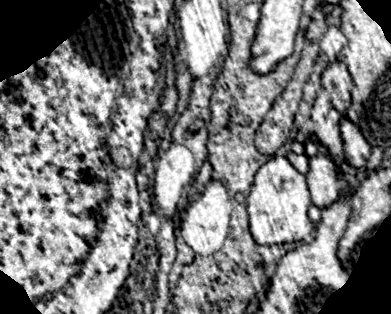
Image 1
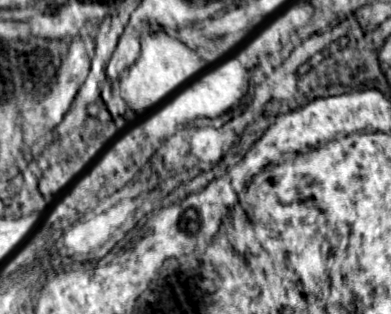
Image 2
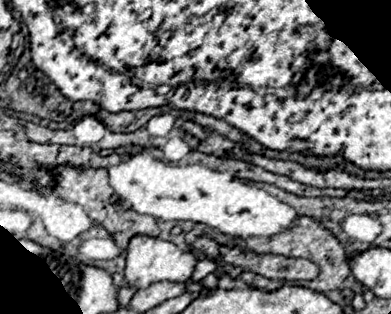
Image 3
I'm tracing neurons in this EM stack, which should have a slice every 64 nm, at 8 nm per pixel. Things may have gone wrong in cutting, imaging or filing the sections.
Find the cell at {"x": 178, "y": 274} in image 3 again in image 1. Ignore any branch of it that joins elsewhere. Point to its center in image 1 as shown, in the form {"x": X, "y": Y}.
{"x": 278, "y": 202}

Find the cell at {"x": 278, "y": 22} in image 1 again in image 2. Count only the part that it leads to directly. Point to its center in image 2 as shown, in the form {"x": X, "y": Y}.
{"x": 3, "y": 242}

